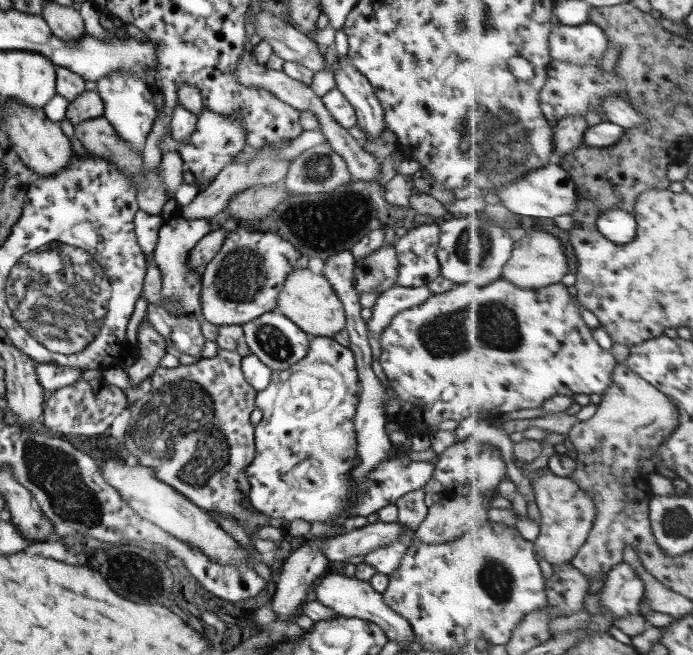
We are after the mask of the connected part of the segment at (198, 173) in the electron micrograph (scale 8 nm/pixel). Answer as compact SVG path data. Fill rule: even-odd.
M205 106L197 114L195 130L187 138L187 142L177 142L171 138L170 132L167 132L157 145L161 149L161 154L167 150L177 151L183 162L183 168L189 170L194 178L193 184L197 186L197 192L199 192L198 183L211 182L215 178L215 174L219 173L227 164L235 162L236 155L242 148L246 148L245 134L243 134L243 128L239 126L239 122L235 118L227 118L223 114L215 114L215 112L207 110Z

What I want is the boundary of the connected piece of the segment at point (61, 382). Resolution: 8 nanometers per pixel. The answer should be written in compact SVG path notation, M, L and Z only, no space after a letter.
M51 363L35 364L37 384L41 386L46 394L63 387L68 387L73 382L78 381L83 371L79 367L67 367Z

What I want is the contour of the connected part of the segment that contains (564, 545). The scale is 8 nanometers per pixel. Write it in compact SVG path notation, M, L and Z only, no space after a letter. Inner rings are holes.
M546 466L538 478L532 480L536 504L539 508L540 535L534 542L538 556L552 566L555 564L569 564L572 562L579 549L589 538L593 530L597 514L600 514L599 503L589 496L589 492L581 488L570 477L557 476Z

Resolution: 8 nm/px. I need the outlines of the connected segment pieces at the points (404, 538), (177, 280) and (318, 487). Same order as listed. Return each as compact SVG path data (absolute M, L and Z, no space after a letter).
M403 524L403 534L399 536L399 540L364 554L364 563L373 566L376 573L390 575L399 566L401 557L405 554L405 549L413 536L413 528Z
M177 212L164 222L159 228L157 245L153 248L153 261L159 268L161 276L161 299L175 297L179 301L181 310L177 310L177 316L189 316L202 319L200 312L201 284L200 272L189 273L184 266L189 250L197 245L197 242L209 233L209 219L185 220Z
M323 336L310 337L307 354L305 354L305 356L301 358L301 360L298 360L297 362L295 362L295 364L292 364L291 366L289 366L289 368L285 368L285 370L272 371L271 380L269 381L269 384L263 390L260 390L258 393L256 393L255 398L254 398L255 408L258 408L259 410L261 410L262 417L259 423L254 426L254 430L253 430L253 442L255 445L255 458L251 460L251 464L249 464L249 466L245 468L245 472L243 472L245 473L246 480L249 482L249 494L247 494L247 497L248 497L249 503L251 504L251 506L253 506L255 510L265 513L265 515L271 518L282 518L285 524L287 522L290 522L291 520L295 520L295 518L301 518L301 520L305 520L309 523L313 521L317 521L317 522L322 522L326 524L332 524L333 519L337 519L337 517L343 517L345 513L347 513L347 516L345 516L345 518L347 518L349 521L351 520L351 518L353 518L353 516L366 517L368 514L371 514L372 512L376 512L377 510L379 510L379 508L381 508L382 506L387 506L387 504L394 504L394 502L401 495L407 494L407 492L411 492L413 490L423 488L423 486L428 482L428 480L432 478L432 472L434 468L433 462L425 461L425 460L423 460L423 468L415 468L413 466L412 468L377 468L377 472L371 472L371 470L369 470L370 476L368 477L368 484L363 486L365 487L365 490L363 490L363 494L357 494L357 492L355 492L355 487L361 487L361 486L354 485L354 483L350 480L351 474L349 474L349 471L351 471L351 467L353 467L353 465L357 463L357 456L355 456L355 445L357 445L357 442L355 442L355 428L353 428L353 417L355 416L356 404L359 400L359 397L360 397L360 386L358 384L356 368L354 366L354 357L349 353L349 350L345 348L345 346L340 346L332 338L325 338Z

